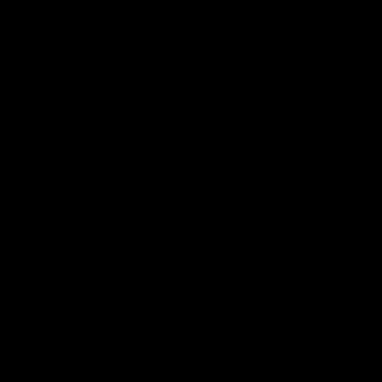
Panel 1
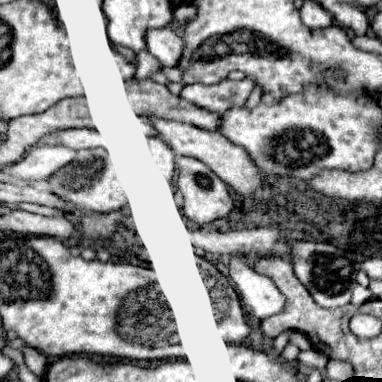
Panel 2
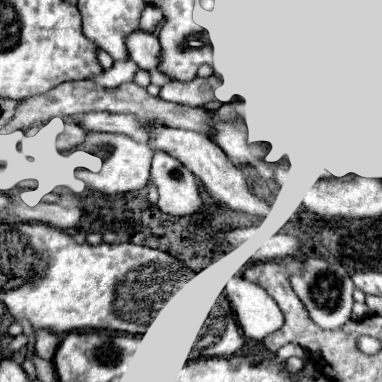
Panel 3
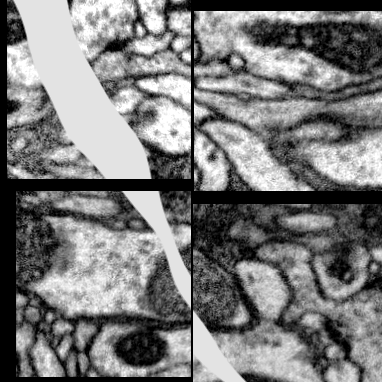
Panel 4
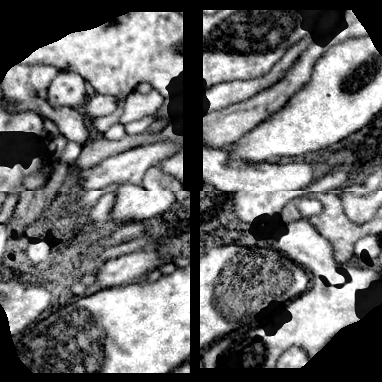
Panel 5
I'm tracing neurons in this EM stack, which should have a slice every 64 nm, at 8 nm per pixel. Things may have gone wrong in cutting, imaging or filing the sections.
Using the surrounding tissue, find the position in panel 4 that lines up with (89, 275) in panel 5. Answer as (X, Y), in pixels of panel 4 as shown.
(63, 197)

